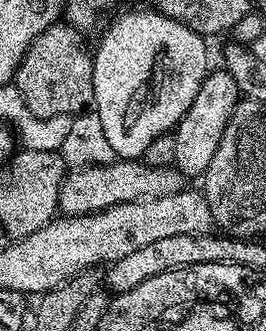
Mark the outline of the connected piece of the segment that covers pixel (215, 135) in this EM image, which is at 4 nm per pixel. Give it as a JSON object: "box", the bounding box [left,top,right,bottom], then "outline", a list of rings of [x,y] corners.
{"box":[173,70,241,177],"outline":[[[222,70],[208,71],[201,82],[201,90],[197,90],[197,98],[193,98],[193,106],[181,118],[181,122],[173,129],[177,138],[177,158],[174,167],[184,177],[202,177],[209,162],[213,162],[213,154],[217,154],[217,146],[221,146],[221,134],[225,134],[225,126],[238,106],[241,97],[237,90],[237,82],[233,82],[233,74]]]}

